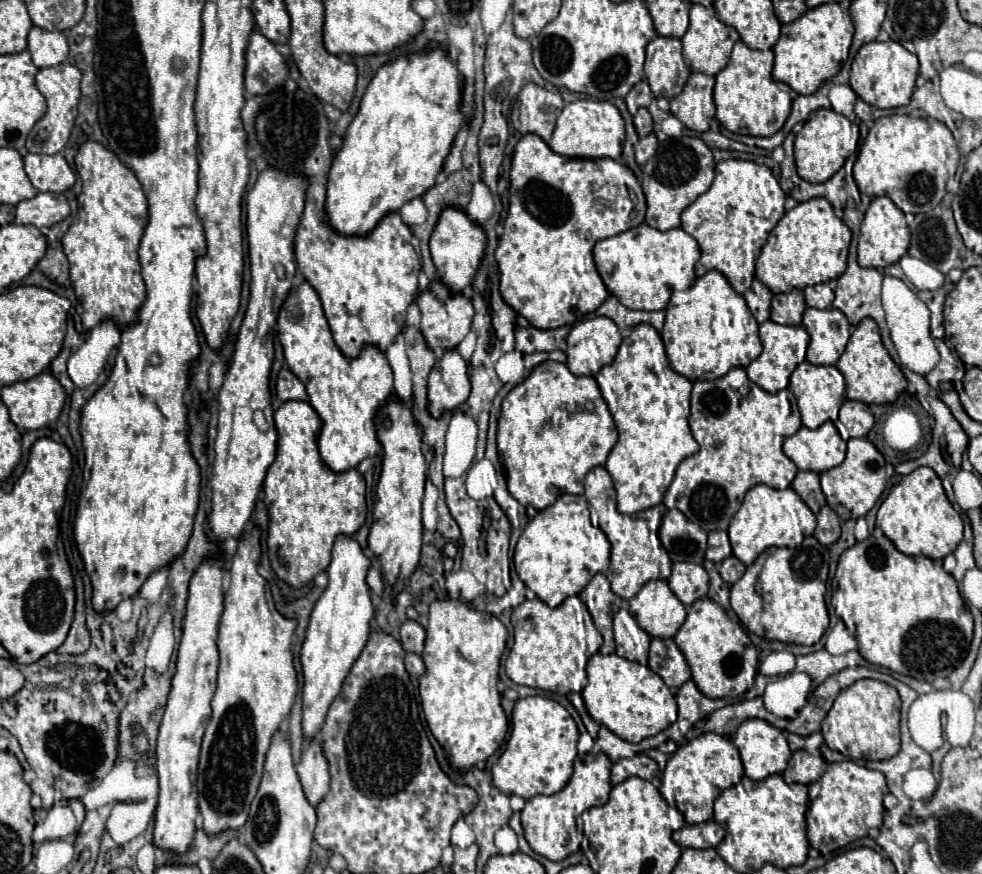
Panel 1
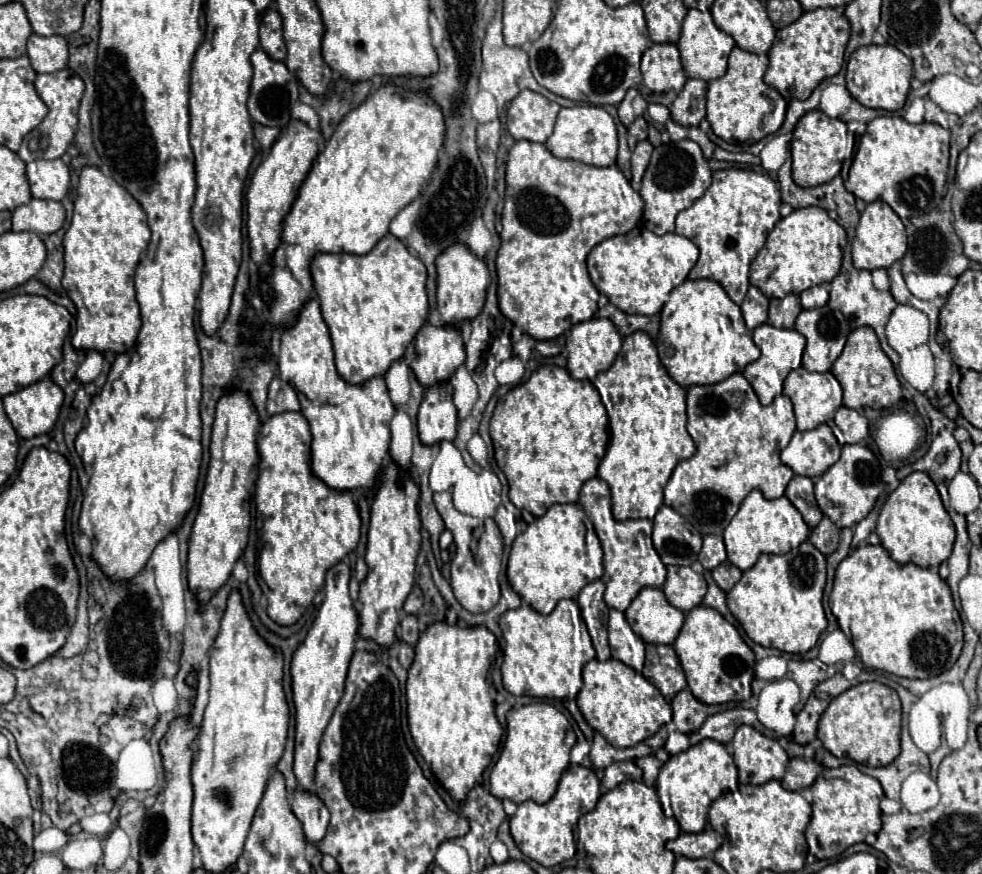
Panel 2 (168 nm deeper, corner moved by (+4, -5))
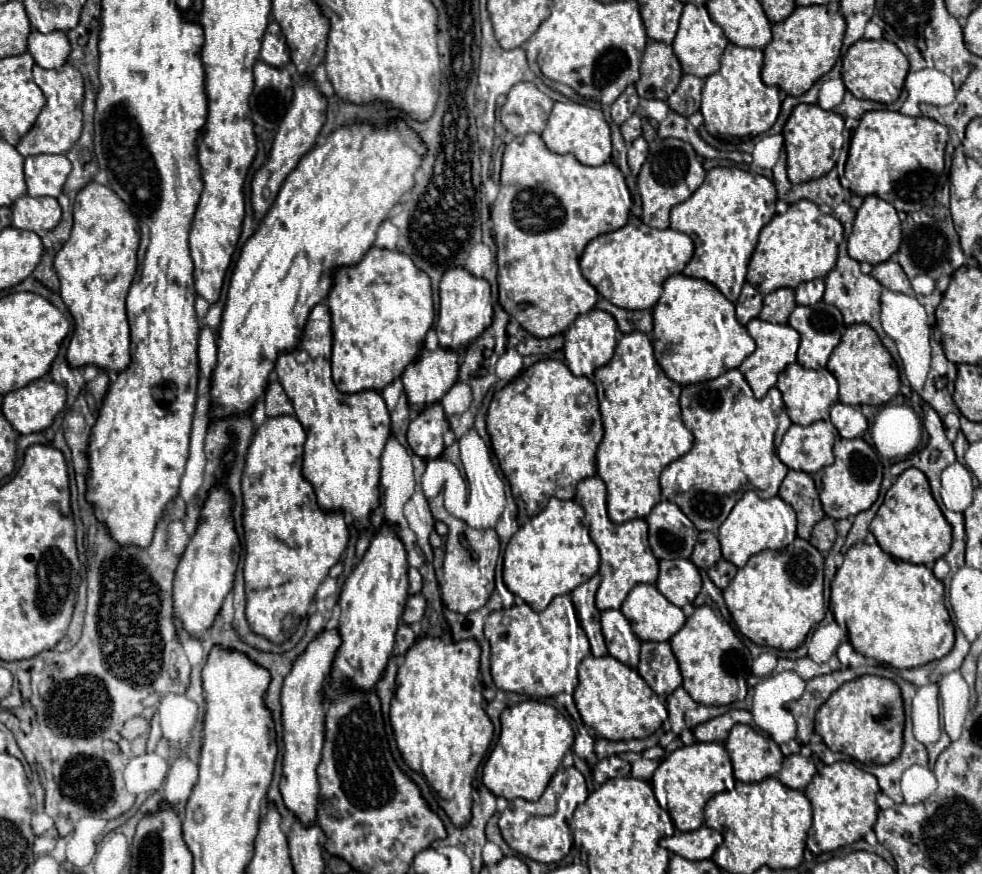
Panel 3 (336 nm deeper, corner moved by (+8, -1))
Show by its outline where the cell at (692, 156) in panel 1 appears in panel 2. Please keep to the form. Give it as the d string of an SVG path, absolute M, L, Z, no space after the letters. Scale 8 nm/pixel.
M694 141L666 143L654 149L650 167L642 179L640 195L644 199L644 225L656 235L674 231L674 219L680 211L688 209L712 183L712 171L702 155L702 149Z

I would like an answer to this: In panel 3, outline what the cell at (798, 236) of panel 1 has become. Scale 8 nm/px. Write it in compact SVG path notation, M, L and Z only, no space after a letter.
M798 201L790 205L786 213L774 215L772 221L760 231L760 241L748 263L746 281L766 295L780 287L796 289L804 281L826 277L834 269L840 241L842 225L838 219L820 213L816 203Z

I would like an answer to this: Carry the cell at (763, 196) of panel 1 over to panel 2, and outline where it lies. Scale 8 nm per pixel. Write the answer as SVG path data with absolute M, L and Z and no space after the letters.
M744 169L714 171L712 185L706 193L676 217L676 233L688 237L700 249L700 259L692 267L688 279L712 279L724 287L736 305L740 305L750 285L750 263L780 219L780 205L780 189L768 175Z

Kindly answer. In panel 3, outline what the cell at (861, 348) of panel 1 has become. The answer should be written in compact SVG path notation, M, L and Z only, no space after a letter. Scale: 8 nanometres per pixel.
M864 323L850 325L846 329L842 341L834 349L834 355L830 355L828 371L838 379L840 401L846 405L884 405L900 391L900 377L894 359L884 349L874 329Z

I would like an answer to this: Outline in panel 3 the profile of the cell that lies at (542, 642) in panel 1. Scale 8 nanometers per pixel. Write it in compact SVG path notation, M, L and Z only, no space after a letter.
M560 595L552 599L552 603L544 611L532 611L530 605L512 605L510 609L492 611L486 619L484 633L492 645L492 679L498 689L502 691L514 691L524 693L534 699L542 697L554 697L558 693L572 693L578 685L578 665L580 661L590 655L590 643L586 633L582 631L572 599L568 595Z

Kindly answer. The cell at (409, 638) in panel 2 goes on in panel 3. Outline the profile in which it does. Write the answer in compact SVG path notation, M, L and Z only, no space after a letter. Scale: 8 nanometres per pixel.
M422 593L418 595L412 595L406 603L406 609L404 609L404 615L402 615L402 621L406 625L412 625L412 623L418 623L424 615L424 607L426 607L426 599L422 597Z

